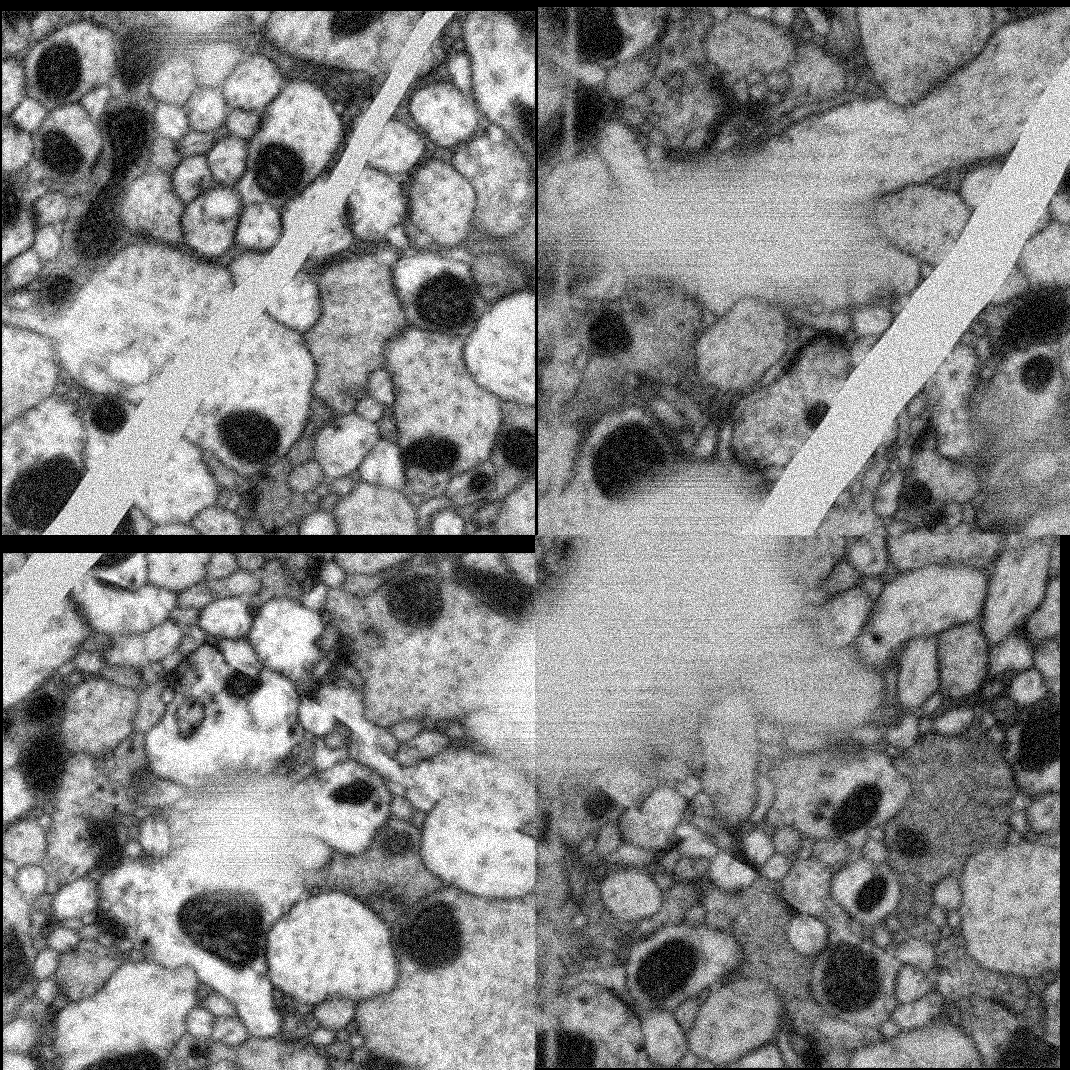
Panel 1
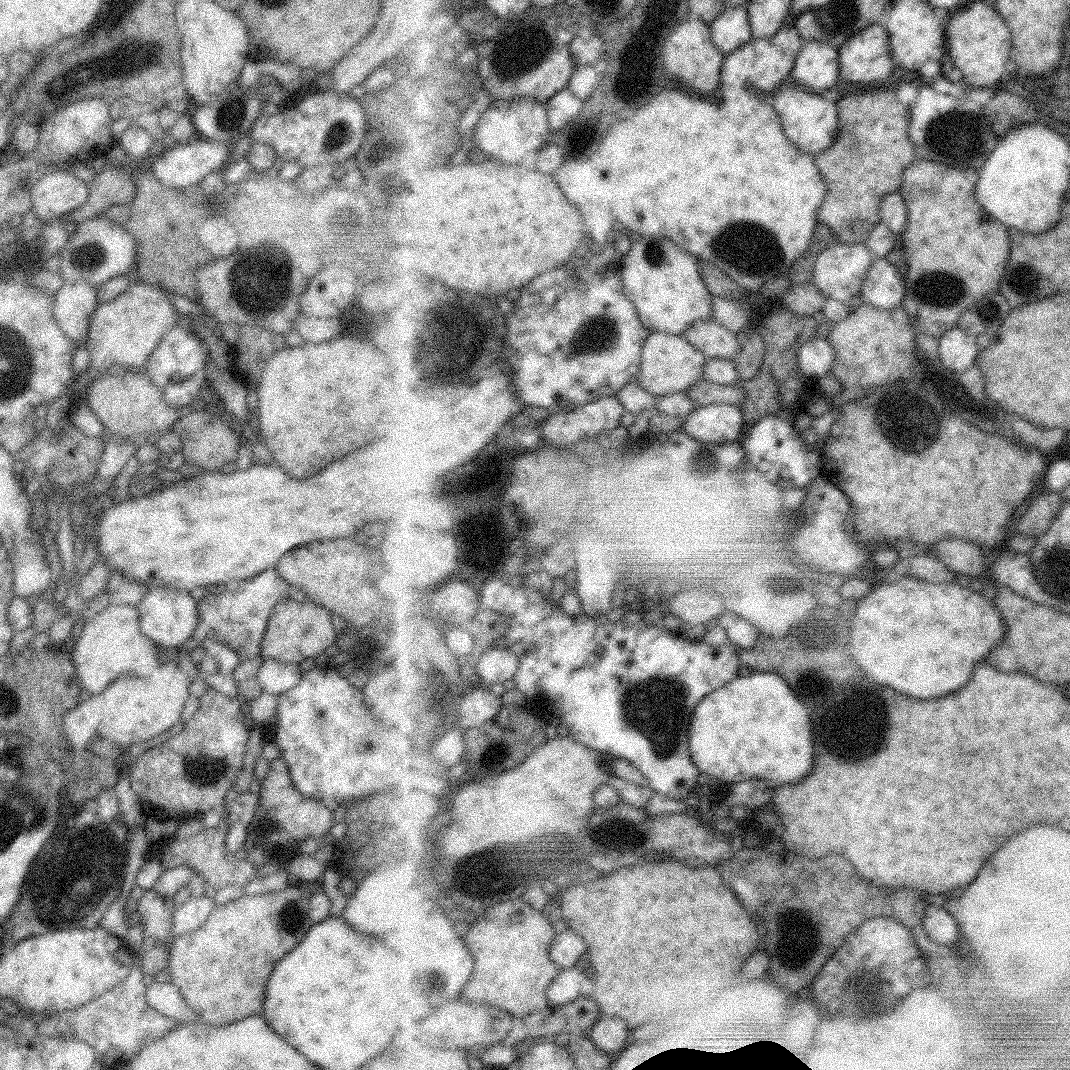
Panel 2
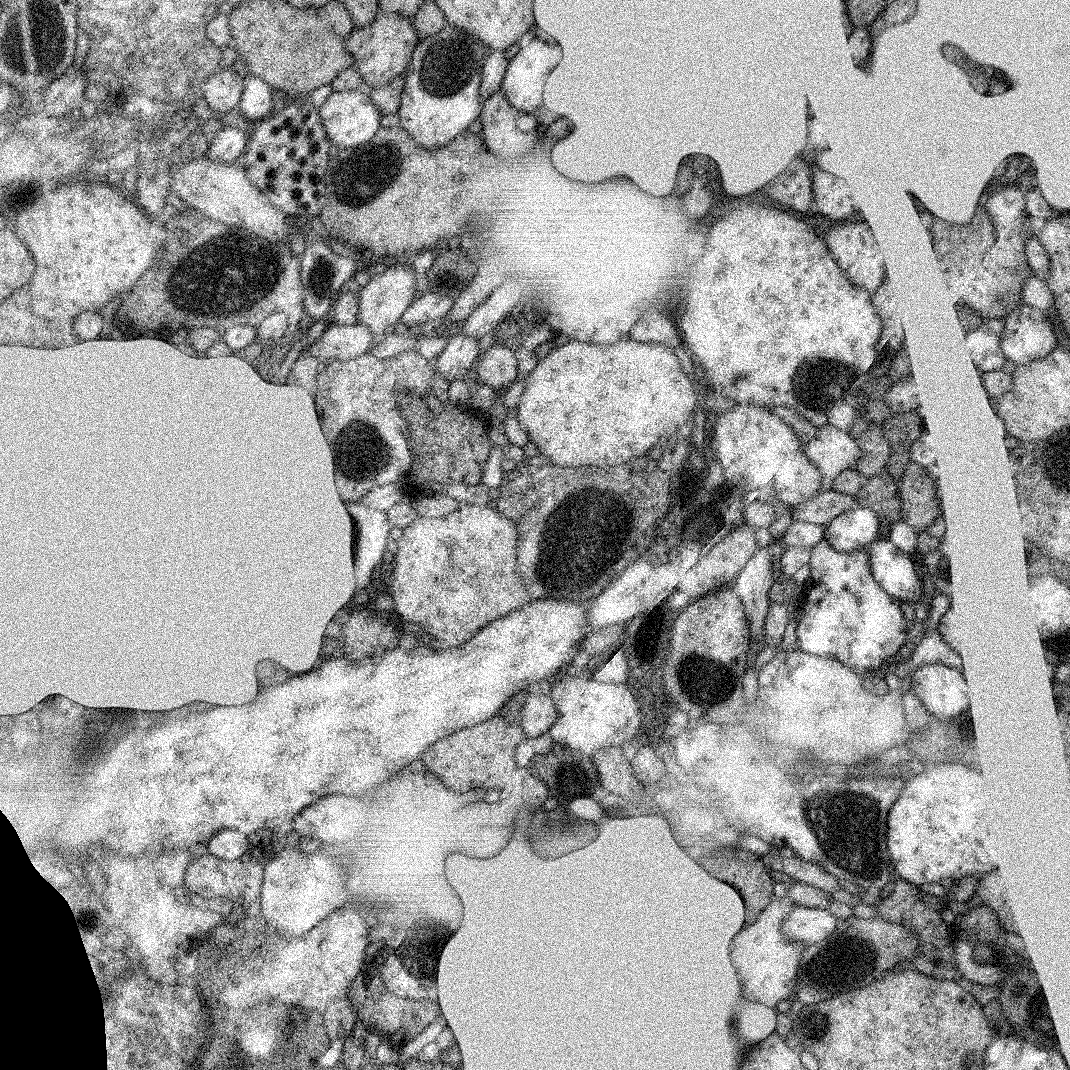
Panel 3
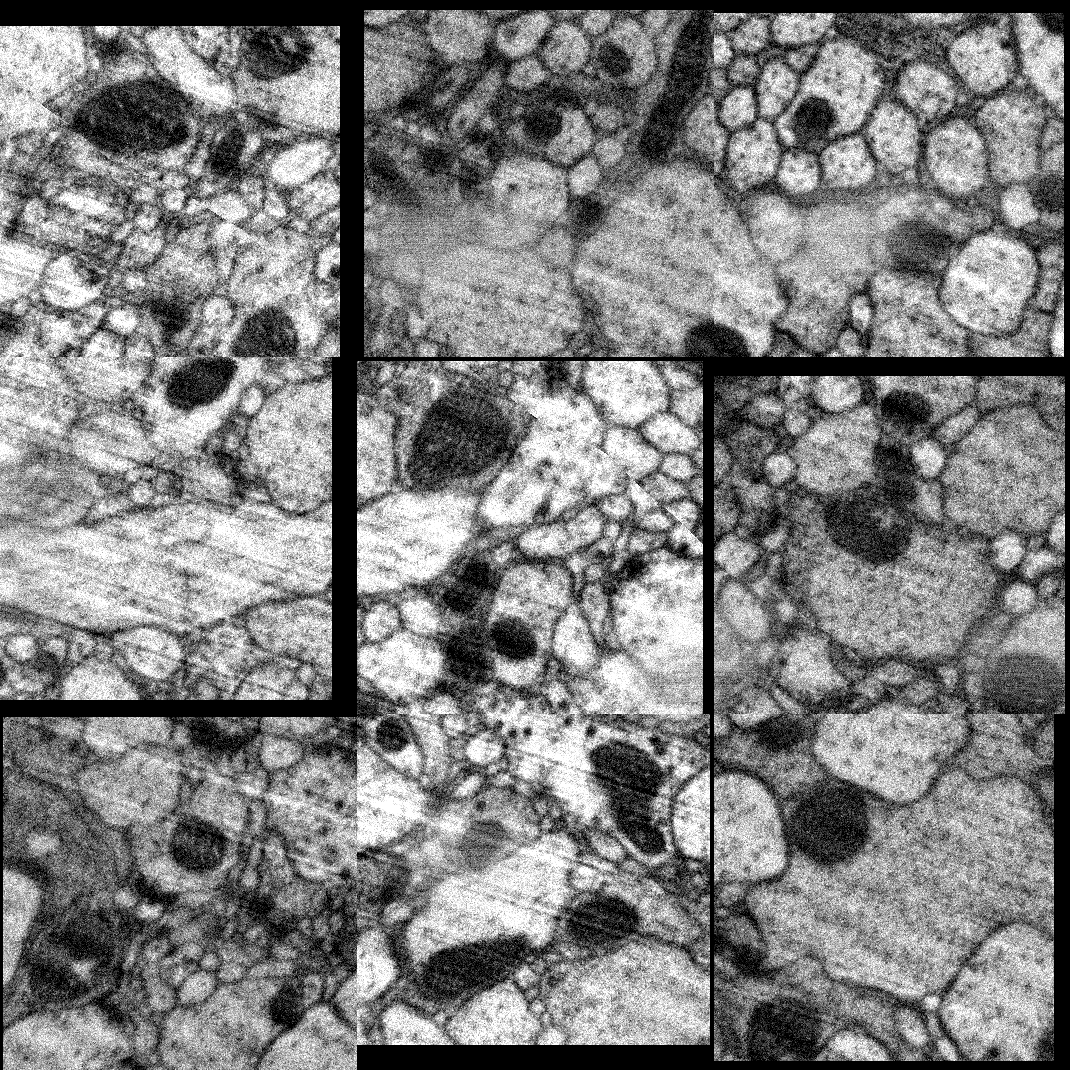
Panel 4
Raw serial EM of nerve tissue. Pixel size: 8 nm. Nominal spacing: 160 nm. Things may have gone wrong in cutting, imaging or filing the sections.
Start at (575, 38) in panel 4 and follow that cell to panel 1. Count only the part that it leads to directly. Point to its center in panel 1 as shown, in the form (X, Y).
(10, 148)

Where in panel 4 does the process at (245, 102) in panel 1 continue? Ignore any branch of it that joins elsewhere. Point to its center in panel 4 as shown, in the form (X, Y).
(804, 20)

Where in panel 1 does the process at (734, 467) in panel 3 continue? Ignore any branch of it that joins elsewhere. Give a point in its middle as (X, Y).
(169, 482)

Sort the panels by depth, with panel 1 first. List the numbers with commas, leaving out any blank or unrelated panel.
1, 2, 4, 3

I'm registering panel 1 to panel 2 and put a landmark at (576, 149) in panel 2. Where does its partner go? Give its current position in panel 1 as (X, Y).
(46, 299)

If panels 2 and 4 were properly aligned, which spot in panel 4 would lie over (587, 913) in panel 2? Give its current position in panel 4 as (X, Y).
(578, 998)

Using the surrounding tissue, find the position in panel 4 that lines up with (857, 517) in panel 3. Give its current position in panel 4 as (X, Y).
(668, 500)

